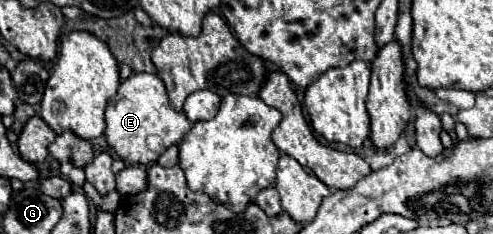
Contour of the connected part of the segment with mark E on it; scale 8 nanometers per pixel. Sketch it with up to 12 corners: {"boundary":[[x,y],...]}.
{"boundary":[[132,73],[106,111],[108,145],[152,165],[192,123],[164,83]]}

